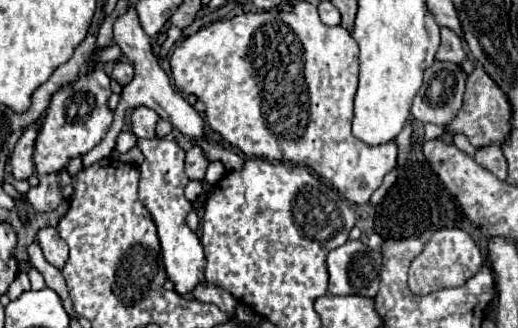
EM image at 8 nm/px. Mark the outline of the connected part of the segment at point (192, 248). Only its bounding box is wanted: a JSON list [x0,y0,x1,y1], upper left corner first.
[137,139,205,299]

